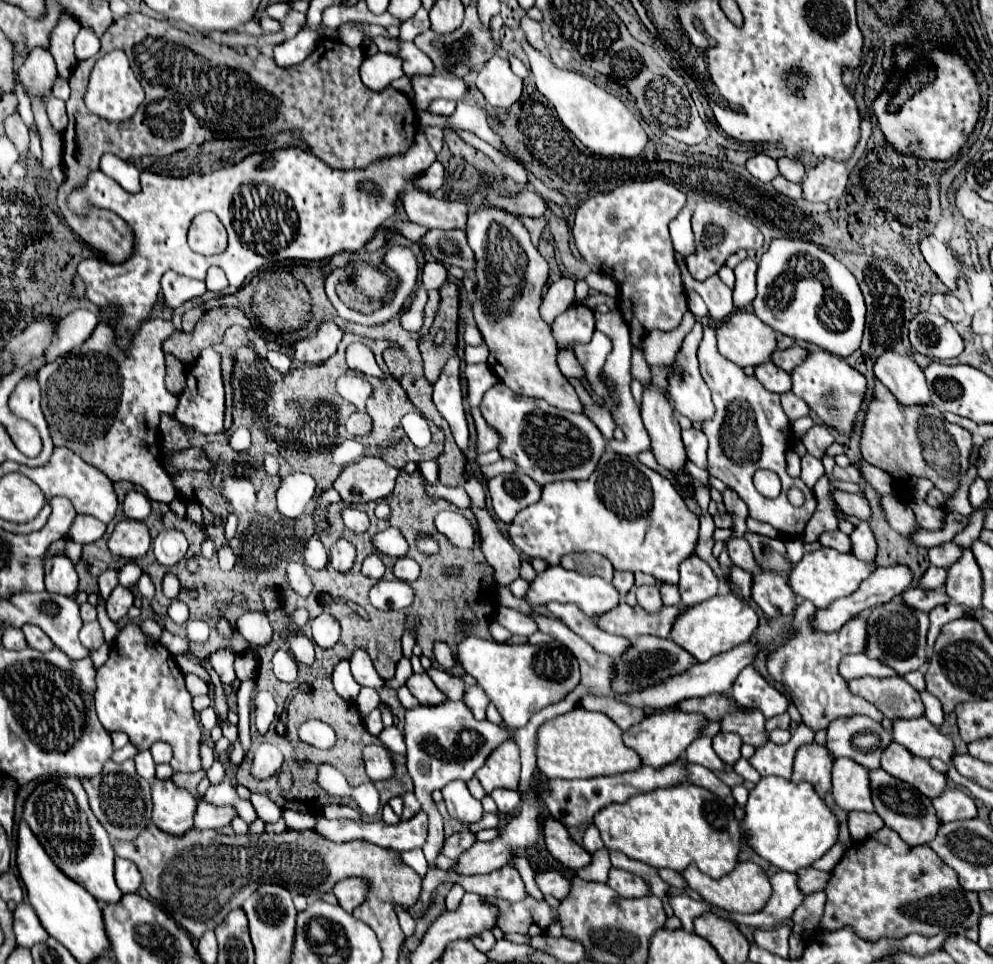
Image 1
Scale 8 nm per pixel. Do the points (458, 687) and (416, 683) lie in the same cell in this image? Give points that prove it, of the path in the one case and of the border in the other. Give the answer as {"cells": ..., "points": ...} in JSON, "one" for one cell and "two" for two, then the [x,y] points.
{"cells":"two","points":[[426,672],[434,682],[434,685],[440,691],[443,691],[447,700]]}

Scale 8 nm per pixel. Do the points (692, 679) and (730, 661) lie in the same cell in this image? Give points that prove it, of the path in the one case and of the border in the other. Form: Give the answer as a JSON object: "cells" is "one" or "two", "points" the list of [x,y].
{"cells":"one","points":[[711,680]]}

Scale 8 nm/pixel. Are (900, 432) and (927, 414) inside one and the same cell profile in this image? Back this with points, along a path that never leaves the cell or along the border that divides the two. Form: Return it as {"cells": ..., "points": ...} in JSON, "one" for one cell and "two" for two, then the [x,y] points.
{"cells":"one","points":[[905,440],[912,419]]}

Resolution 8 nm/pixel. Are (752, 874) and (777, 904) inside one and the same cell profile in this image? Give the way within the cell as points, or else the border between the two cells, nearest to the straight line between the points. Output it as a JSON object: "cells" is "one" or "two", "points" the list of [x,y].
{"cells":"two","points":[[731,914],[748,914],[760,911],[768,902],[770,895],[772,895],[769,877]]}

